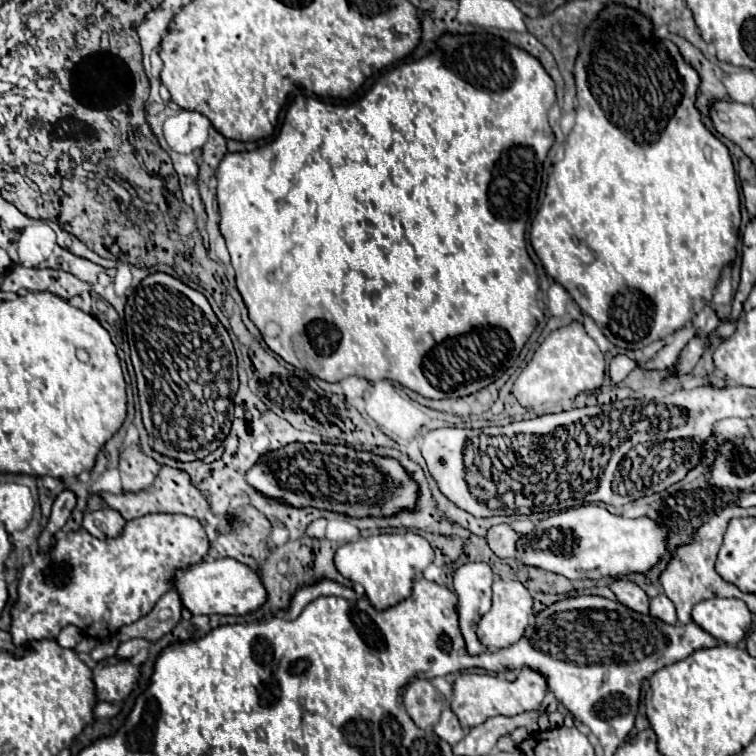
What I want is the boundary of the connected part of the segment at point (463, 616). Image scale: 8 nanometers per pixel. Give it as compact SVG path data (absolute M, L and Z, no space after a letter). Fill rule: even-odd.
M467 562L457 568L455 576L455 592L459 596L457 614L459 628L467 644L469 654L483 654L487 648L477 640L475 628L481 616L491 608L491 584L493 572L485 562Z

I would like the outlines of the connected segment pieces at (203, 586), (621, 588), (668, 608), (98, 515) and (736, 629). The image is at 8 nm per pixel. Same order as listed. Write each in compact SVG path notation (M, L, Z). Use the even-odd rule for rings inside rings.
M207 558L199 564L193 564L187 570L177 570L175 588L181 594L181 602L191 614L233 614L243 616L255 612L267 602L267 590L261 582L261 576L255 568L237 562L235 558L213 560Z
M615 580L609 588L617 596L617 602L621 602L623 606L627 606L639 614L649 612L649 598L637 584L625 582L625 580Z
M659 594L651 600L651 614L655 618L661 618L663 622L667 624L675 624L677 622L677 616L675 616L675 606L673 602L665 596L665 594Z
M101 508L97 512L89 512L83 516L83 528L91 532L95 538L115 538L121 534L125 526L125 518L117 514L117 510Z
M711 598L695 604L693 622L725 644L737 644L751 628L751 612L743 600Z

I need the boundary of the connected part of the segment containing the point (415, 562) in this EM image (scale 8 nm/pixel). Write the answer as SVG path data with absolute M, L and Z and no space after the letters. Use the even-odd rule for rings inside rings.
M413 532L405 534L379 534L347 542L335 550L335 568L343 578L357 582L365 588L365 596L373 608L385 610L411 596L415 576L433 562L435 554L425 538Z

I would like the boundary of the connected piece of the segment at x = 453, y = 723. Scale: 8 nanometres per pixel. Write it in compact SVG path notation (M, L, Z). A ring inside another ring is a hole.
M445 708L445 710L441 712L441 720L439 720L437 726L435 726L435 734L437 734L439 738L447 740L451 746L455 746L455 744L465 736L465 730L461 728L461 724L459 724L459 720L457 720L457 716L453 714L451 708Z

